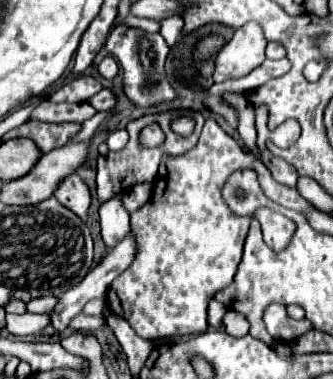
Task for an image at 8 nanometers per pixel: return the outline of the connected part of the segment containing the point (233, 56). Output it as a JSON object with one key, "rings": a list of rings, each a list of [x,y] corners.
{"rings":[[[249,22],[235,32],[231,42],[221,48],[215,60],[215,82],[235,80],[247,76],[251,70],[263,64],[267,40],[259,24]]]}

